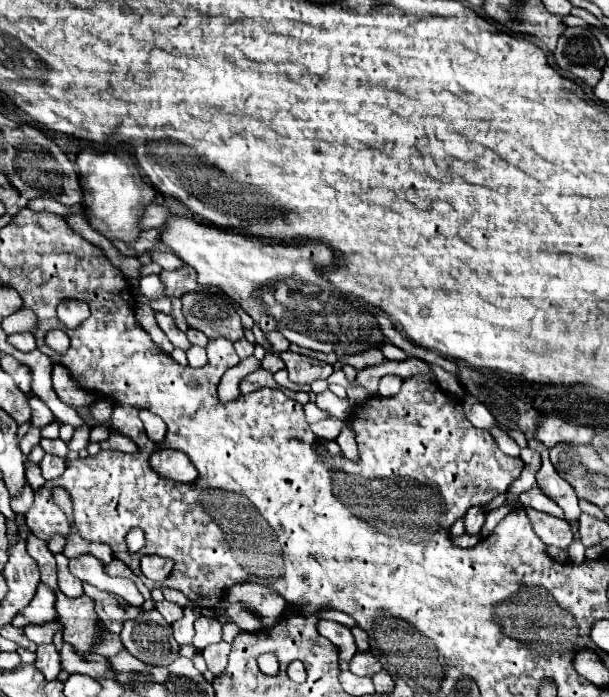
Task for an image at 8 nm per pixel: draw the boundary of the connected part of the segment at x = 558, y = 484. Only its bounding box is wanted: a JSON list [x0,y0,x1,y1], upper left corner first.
[535,442,581,524]

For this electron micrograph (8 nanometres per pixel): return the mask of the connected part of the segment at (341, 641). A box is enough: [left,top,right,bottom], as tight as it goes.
[317,620,357,670]

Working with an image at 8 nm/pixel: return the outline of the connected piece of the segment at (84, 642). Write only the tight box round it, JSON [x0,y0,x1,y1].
[57,592,101,654]

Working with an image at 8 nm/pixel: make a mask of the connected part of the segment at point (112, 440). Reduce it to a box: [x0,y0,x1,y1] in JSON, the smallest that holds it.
[105,434,137,450]

